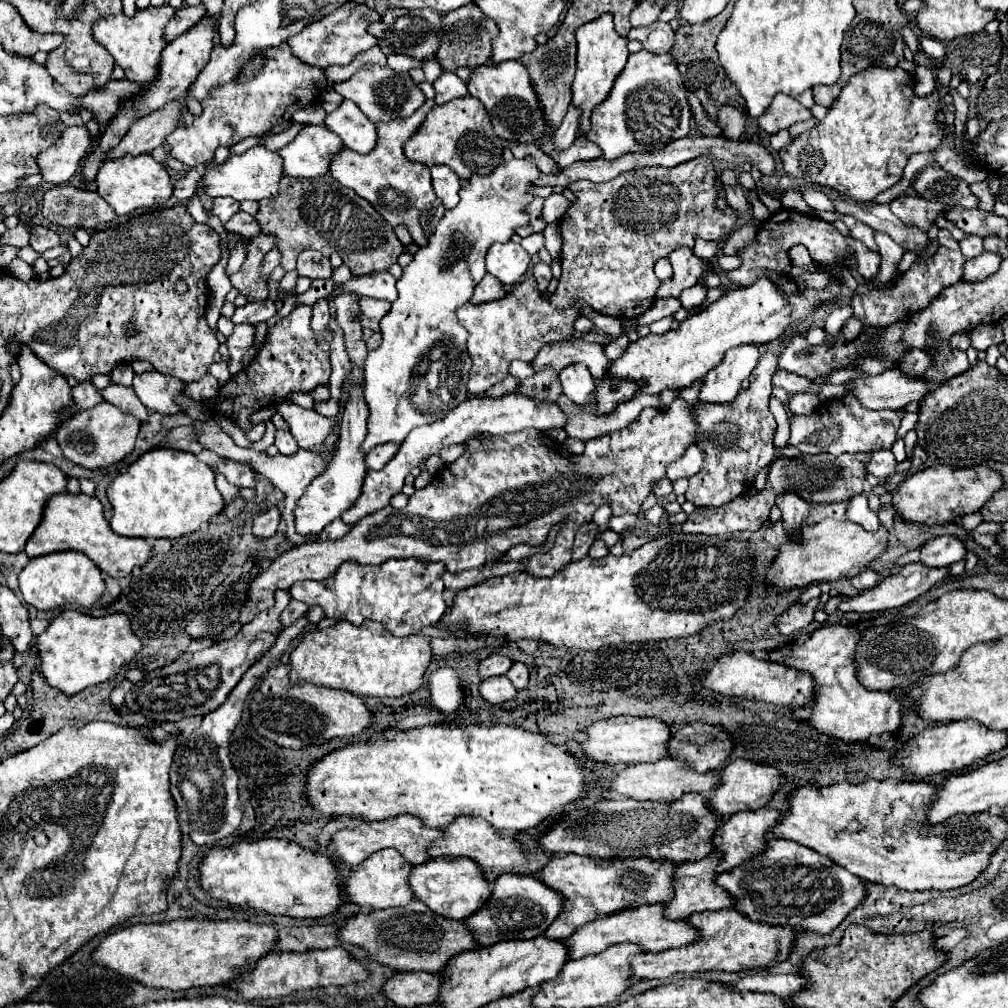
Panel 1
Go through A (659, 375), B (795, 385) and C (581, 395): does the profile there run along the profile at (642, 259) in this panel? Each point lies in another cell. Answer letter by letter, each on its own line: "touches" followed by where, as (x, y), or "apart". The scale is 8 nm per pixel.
A: apart
B: apart
C: apart

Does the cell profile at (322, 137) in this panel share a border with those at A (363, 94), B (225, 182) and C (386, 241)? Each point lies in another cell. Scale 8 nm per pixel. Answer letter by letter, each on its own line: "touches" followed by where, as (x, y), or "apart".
A: apart
B: touches (282, 162)
C: touches (306, 177)

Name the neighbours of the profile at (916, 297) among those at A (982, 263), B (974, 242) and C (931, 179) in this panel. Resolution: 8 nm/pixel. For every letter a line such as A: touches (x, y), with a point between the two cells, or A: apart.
A: touches (962, 269)
B: touches (961, 251)
C: apart

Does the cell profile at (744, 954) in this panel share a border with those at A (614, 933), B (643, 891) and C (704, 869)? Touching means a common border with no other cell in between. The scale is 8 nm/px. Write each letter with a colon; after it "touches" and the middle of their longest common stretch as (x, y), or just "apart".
A: touches (680, 946)
B: apart
C: touches (707, 910)

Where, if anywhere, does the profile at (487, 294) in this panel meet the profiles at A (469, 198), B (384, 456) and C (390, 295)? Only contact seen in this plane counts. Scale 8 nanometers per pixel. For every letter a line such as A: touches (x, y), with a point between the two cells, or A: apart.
A: touches (476, 286)
B: apart
C: apart

